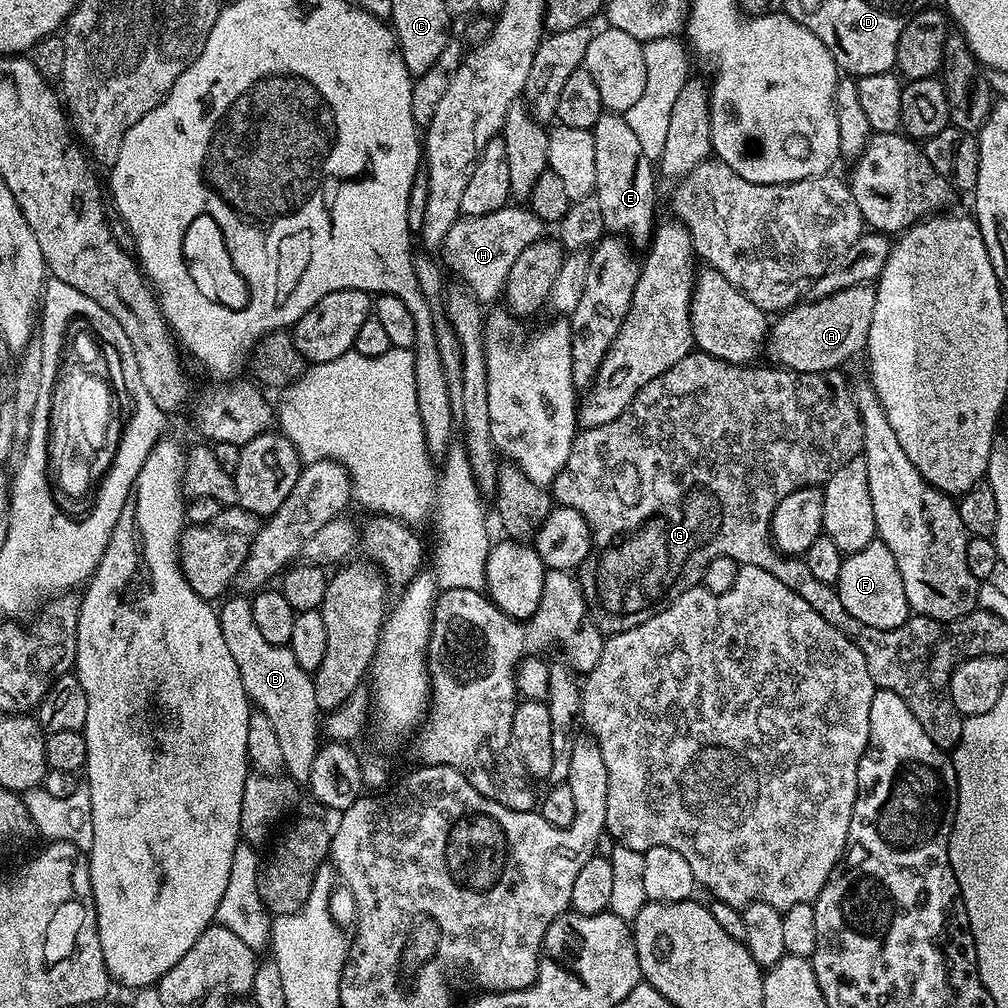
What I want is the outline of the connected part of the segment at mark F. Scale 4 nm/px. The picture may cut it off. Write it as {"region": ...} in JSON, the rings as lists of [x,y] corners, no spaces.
{"region":[[[878,538],[864,549],[844,556],[834,587],[846,614],[858,618],[858,622],[866,626],[885,632],[908,621],[910,609],[906,586],[902,586],[902,574],[898,574],[898,562],[894,562],[894,554],[890,554]]]}

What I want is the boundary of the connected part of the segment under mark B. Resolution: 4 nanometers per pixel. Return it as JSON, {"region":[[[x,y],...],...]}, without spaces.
{"region":[[[247,595],[245,597],[230,597],[224,605],[219,605],[218,615],[222,626],[222,638],[226,638],[226,646],[238,666],[248,699],[255,707],[256,704],[260,707],[259,711],[272,724],[274,734],[277,735],[278,746],[282,748],[285,765],[291,766],[291,764],[298,763],[299,760],[302,762],[301,765],[311,764],[318,747],[318,739],[316,740],[316,732],[318,736],[318,720],[316,724],[318,709],[312,685],[313,677],[306,670],[302,670],[302,666],[298,666],[291,647],[283,644],[271,644],[266,642],[266,638],[262,638],[262,634],[258,634],[258,626],[254,626],[254,614]]]}

